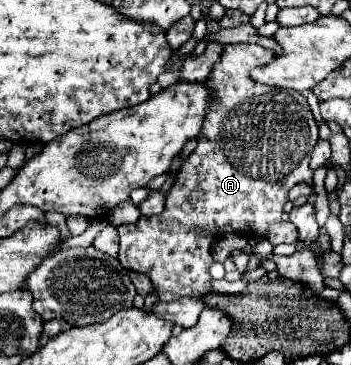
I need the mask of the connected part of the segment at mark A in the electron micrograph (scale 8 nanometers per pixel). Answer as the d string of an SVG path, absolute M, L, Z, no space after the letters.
M226 44L220 62L208 76L208 86L216 94L216 102L204 118L204 126L198 134L198 146L186 158L176 174L174 186L166 196L166 208L158 216L140 216L138 222L118 226L120 254L118 260L124 268L146 274L160 300L176 300L182 296L202 298L210 292L212 280L208 268L214 260L210 256L210 244L216 236L226 232L254 232L266 236L276 244L294 244L298 232L294 224L282 220L288 192L298 182L312 182L312 170L308 166L310 152L318 144L318 126L300 94L278 94L276 88L266 88L250 80L250 70L274 60L274 52L258 44Z

